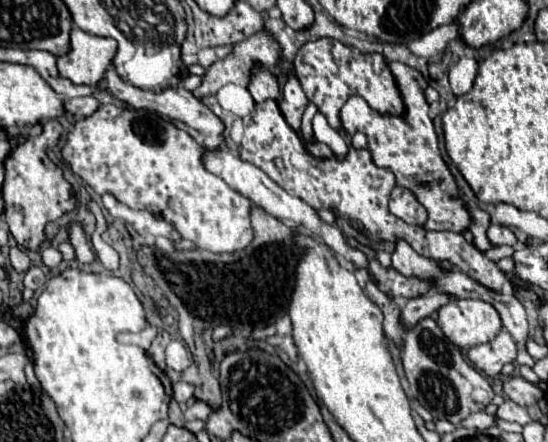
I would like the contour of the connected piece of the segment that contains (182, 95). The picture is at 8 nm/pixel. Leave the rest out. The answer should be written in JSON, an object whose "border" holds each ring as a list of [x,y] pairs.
{"border":[[[108,70],[108,72],[106,72],[106,88],[108,88],[116,98],[120,98],[122,102],[130,104],[130,106],[136,108],[136,110],[152,110],[152,112],[156,112],[156,114],[162,114],[162,116],[168,116],[168,118],[176,118],[176,120],[188,124],[190,128],[194,128],[196,132],[200,132],[200,134],[204,136],[204,146],[206,146],[206,150],[214,150],[214,152],[216,152],[216,150],[222,150],[222,146],[224,146],[224,136],[222,136],[222,132],[224,132],[224,122],[222,122],[216,114],[212,114],[212,110],[206,108],[206,106],[202,104],[202,100],[194,98],[194,94],[188,92],[188,90],[184,90],[182,86],[170,86],[170,88],[160,90],[160,92],[142,90],[142,88],[136,88],[136,86],[132,86],[132,84],[122,82],[114,70]]]}

